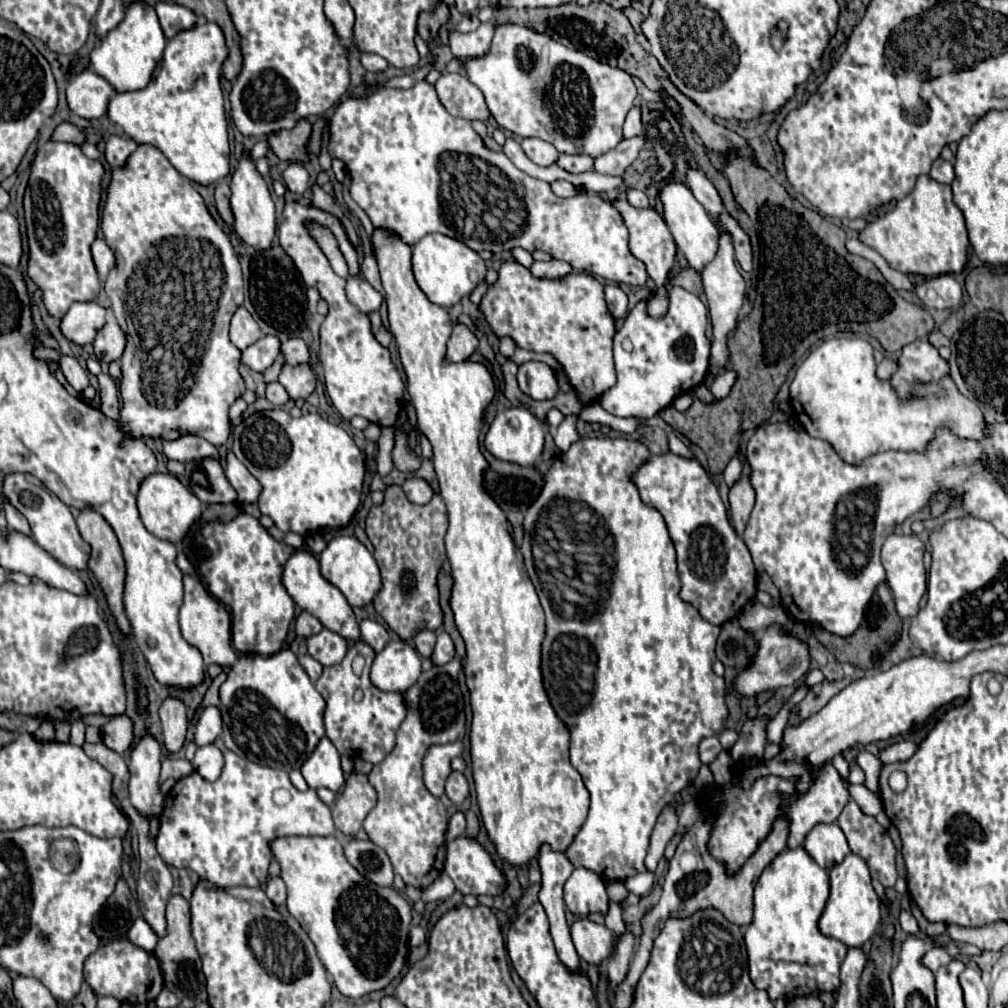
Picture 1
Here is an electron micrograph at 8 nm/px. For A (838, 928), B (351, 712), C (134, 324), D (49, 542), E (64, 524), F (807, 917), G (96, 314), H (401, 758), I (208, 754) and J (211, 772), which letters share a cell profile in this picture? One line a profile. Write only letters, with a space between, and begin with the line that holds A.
A
B
C
D E
F
G
H
I J

